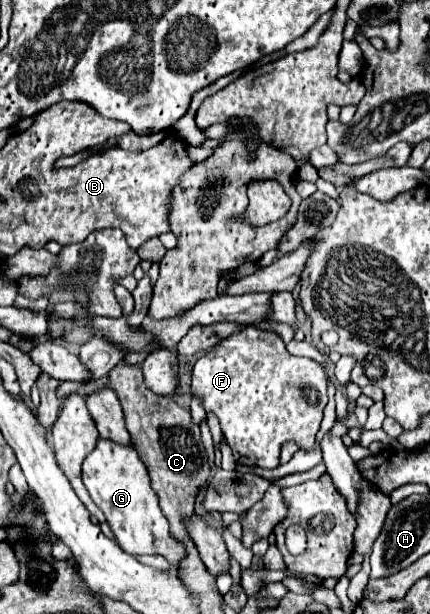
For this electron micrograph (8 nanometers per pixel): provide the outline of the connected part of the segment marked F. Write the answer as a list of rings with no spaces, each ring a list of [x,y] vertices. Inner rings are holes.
[[[249,323],[243,325],[243,331],[235,331],[235,335],[215,343],[213,353],[205,353],[197,359],[193,367],[191,391],[193,397],[201,399],[207,413],[213,413],[219,419],[223,437],[227,439],[237,463],[275,469],[279,465],[279,449],[283,441],[291,439],[301,449],[313,447],[323,409],[327,405],[327,375],[323,365],[317,361],[291,355],[275,331],[263,329],[259,323]]]

